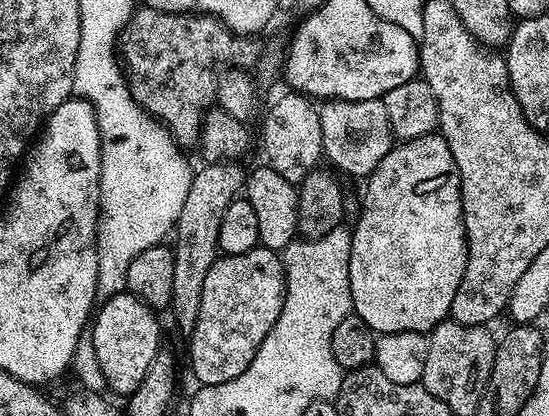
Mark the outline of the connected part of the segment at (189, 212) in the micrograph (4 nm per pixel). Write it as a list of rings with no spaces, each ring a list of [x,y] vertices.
[[[220,162],[204,163],[203,169],[196,171],[191,177],[189,194],[185,194],[185,206],[181,206],[181,214],[173,229],[173,298],[169,315],[175,319],[175,328],[183,335],[190,337],[197,326],[197,314],[201,310],[201,290],[205,290],[205,274],[209,274],[209,266],[218,260],[219,235],[221,234],[221,218],[225,218],[225,210],[240,195],[245,184],[245,168],[242,163]]]

